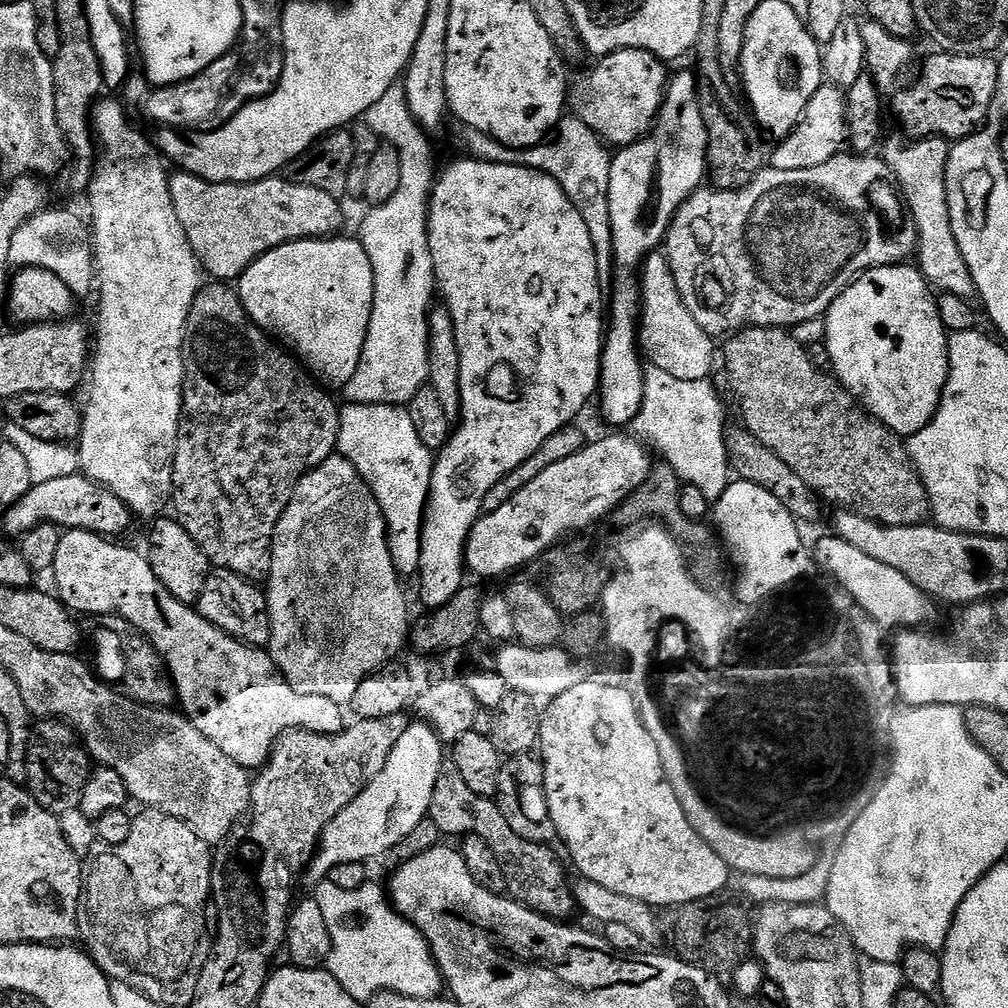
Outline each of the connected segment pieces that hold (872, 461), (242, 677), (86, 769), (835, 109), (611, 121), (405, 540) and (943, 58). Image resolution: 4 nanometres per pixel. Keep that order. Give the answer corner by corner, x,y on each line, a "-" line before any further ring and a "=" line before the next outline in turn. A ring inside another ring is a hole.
749,326
735,334
729,335
726,343
728,345
724,348
724,364
728,367
728,380
732,383
732,392
740,399
740,412
744,415
744,419
742,419
743,426
752,432
758,442
762,442
763,446
768,446
774,454
782,458
786,465
790,466
794,473
798,474
798,477
802,478
802,481
812,488
813,492
824,498
829,496
830,499
837,500
837,505
847,506
863,516
890,527
910,527
915,524
925,523
929,519
928,491
924,489
924,482
920,479
920,473
917,472
916,465
908,457
907,443
897,436
895,432
891,432
881,420
876,419
875,416
865,411
858,403
856,397
836,379
835,375
829,374
827,371
825,371
826,373
819,372
812,365
811,358
808,357
809,349
805,345
799,344
791,331
783,328
=
77,528
65,531
61,535
58,542
58,554
54,558
50,569
51,575
56,575
56,588
54,587
55,595
70,609
73,613
81,614
80,612
97,612
101,618
110,616
121,616
126,618
126,622
133,624
144,637
152,643
158,650
158,654
166,662
168,672
172,675
172,682
176,686
176,699
183,715
188,717
190,723
202,733
206,738
210,738
210,742
214,742
214,746
218,746
218,750
222,750
222,754
226,754
230,758
234,758
234,762
238,762
238,766
249,770
259,770
263,768
265,762
268,761
268,756
272,753
272,748
276,744
283,732
289,732
295,728
301,728
307,732
317,732
318,734
338,734
344,731
346,727
346,719
344,720
345,709
339,704
330,702
330,698
322,698
318,694
306,694
298,691
292,684
289,684
280,671
276,668
276,663
272,657
268,655
263,647
245,644
243,640
236,640
233,636
226,635
222,630
218,630
210,622
206,622
206,618
200,616
199,611
191,604
183,604
178,602
178,598
174,598
170,594
170,590
166,590
166,586
154,574
151,564
148,562
148,557
143,551
135,552
132,548
123,548
120,542
113,542
111,539
103,536
98,536
94,532
83,532
=
44,718
39,721
40,724
31,729
28,737
28,761
26,762
26,787
48,812
57,814
66,810
74,810
80,807
82,790
86,790
88,775
91,774
94,764
90,759
88,752
84,749
83,743
79,736
76,735
76,729
68,727
62,720
55,718
=
831,82
821,84
820,89
810,98
804,111
804,117
796,123
795,128
779,141
780,144
770,152
771,167
778,170
802,170
810,166
822,166
841,151
840,143
846,140
846,96
837,85
=
641,48
609,52
599,63
589,76
571,85
571,111
609,145
627,146
655,121
660,105
664,103
670,72
664,69
667,68
665,61
659,56
=
352,404
340,414
339,455
358,470
380,504
388,524
388,545
401,577
415,577
422,558
424,509
432,485
434,454
418,438
414,422
403,407
390,404
=
936,54
924,64
918,80
892,98
892,112
915,139
941,136
955,142
971,135
984,123
995,92
998,65
993,58

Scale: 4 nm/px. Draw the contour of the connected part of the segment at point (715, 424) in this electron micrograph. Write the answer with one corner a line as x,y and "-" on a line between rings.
649,367
644,373
644,401
640,413
633,418
630,425
631,435
641,441
656,444
655,451
661,452
663,459
678,474
678,478
687,487
702,490
702,495
709,502
715,502
722,497
730,483
730,467
727,454
727,444
724,441
726,420
724,420
724,404
716,393
711,379
687,380
674,378
674,374
666,374
666,370

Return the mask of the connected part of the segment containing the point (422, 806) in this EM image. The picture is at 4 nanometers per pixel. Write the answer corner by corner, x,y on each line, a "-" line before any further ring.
423,722
409,723
408,728
394,742
394,750
390,752
390,758
387,759
386,765
378,777
372,779
362,794
350,802
341,814
324,827
324,832
320,836
320,842
316,845
314,855
309,859
306,865
308,871
309,885
315,886
321,884
328,878
330,870
334,866
346,863
367,863
370,860
386,853
391,853
400,840
403,840
420,824
421,820
427,817
427,814
435,803
436,780
438,774
444,771
446,764
446,744
440,739
430,724

